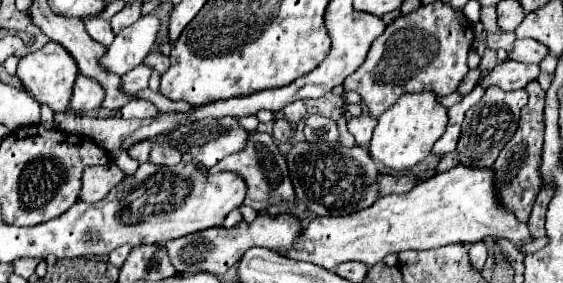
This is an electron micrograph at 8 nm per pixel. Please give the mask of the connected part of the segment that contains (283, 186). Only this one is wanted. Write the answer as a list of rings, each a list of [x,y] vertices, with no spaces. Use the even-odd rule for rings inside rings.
[[[249,131],[245,149],[227,155],[211,171],[215,171],[215,173],[231,171],[231,173],[239,175],[247,183],[247,195],[245,195],[243,203],[253,207],[255,211],[265,211],[269,205],[273,205],[277,201],[295,197],[293,185],[291,185],[291,179],[289,179],[289,173],[287,173],[287,161],[285,161],[283,153],[279,151],[277,143],[273,141],[273,137],[269,133]]]

